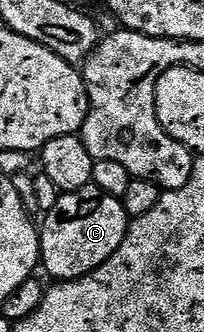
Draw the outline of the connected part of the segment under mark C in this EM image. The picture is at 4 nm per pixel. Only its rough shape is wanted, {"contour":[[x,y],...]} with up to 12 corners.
{"contour":[[94,186],[60,195],[42,217],[39,255],[52,281],[96,272],[129,217]]}

